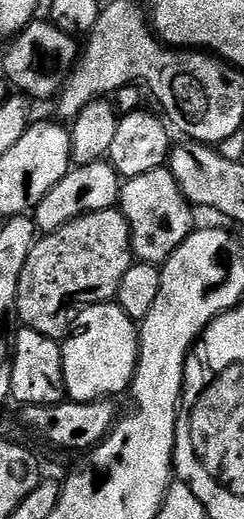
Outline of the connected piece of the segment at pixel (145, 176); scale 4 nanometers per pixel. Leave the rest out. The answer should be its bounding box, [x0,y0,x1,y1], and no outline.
[120,166,195,265]

